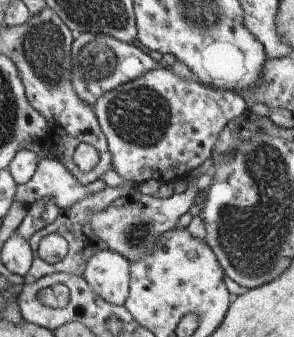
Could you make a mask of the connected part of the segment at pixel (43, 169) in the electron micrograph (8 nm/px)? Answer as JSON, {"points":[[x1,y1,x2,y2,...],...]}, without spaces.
{"points":[[46,158,38,163,34,176,26,184,17,185,16,200,30,208,42,199,52,199,55,205,63,209,82,202,106,187,102,179,82,185,58,159]]}

